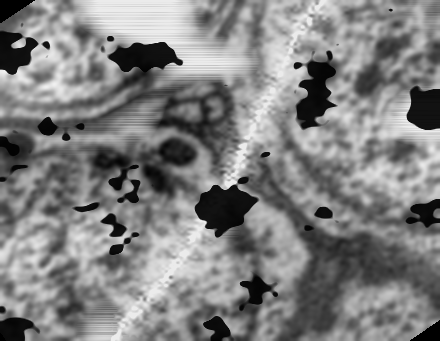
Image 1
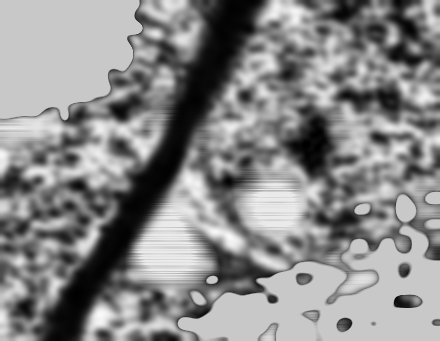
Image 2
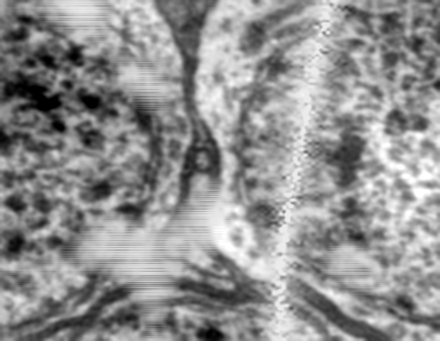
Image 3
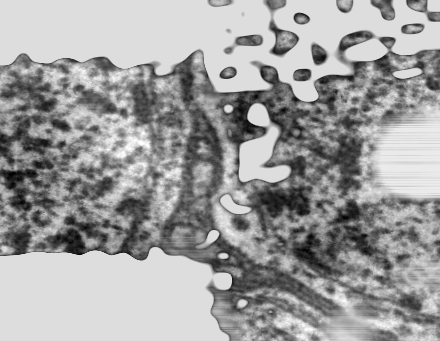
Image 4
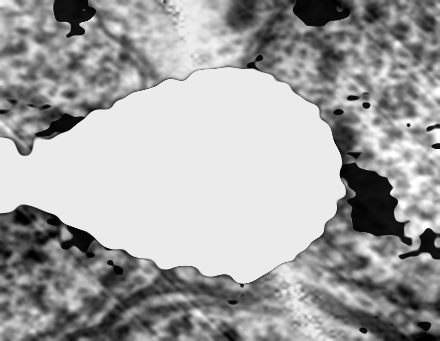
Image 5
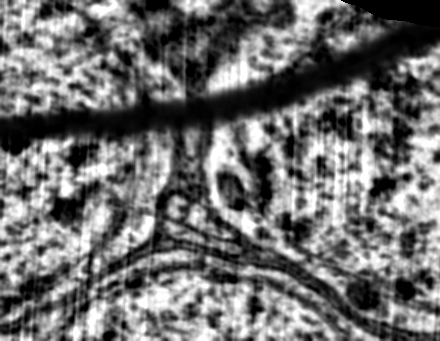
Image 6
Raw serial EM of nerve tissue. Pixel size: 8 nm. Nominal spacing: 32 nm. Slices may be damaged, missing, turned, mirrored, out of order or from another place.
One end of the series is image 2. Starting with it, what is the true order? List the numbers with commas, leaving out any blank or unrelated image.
2, 5, 3, 4, 6, 1

